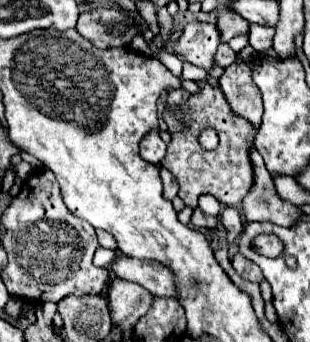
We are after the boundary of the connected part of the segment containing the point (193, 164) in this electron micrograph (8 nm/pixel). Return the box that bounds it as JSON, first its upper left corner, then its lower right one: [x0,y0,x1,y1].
[162,85,258,209]

